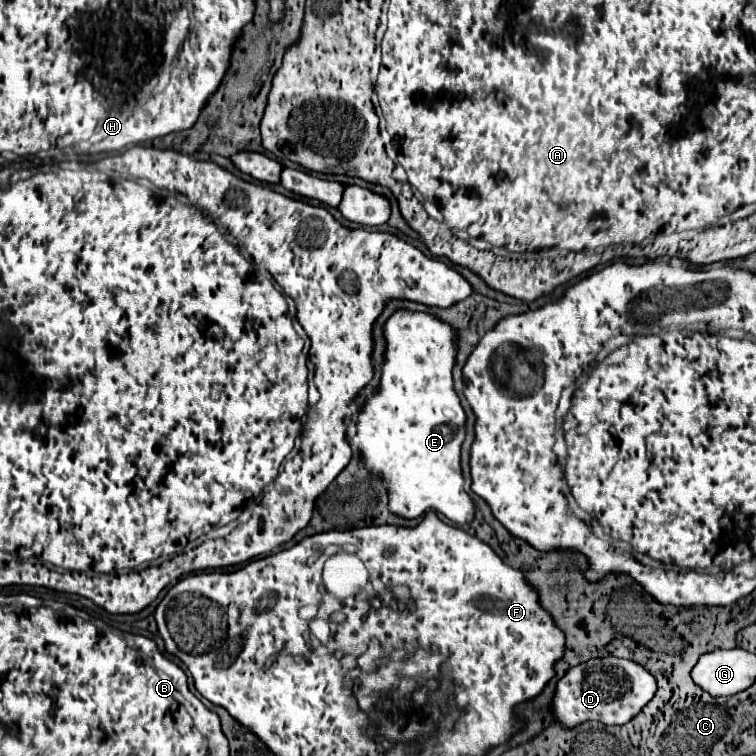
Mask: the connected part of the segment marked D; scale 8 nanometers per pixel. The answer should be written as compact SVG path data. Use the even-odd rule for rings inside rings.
M618 657L590 659L586 663L570 667L566 675L556 683L550 713L554 715L554 723L566 729L574 729L584 721L600 721L604 725L622 725L622 723L628 723L636 713L640 713L640 709L654 697L654 693L656 693L656 679L642 665L628 659L618 659Z

